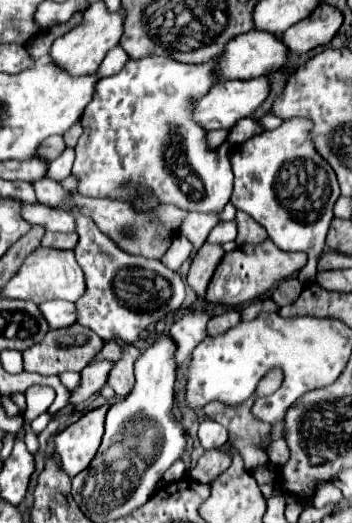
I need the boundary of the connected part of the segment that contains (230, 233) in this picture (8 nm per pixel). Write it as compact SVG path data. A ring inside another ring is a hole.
M231 220L231 222L221 222L221 224L217 224L217 226L211 230L207 242L225 244L225 242L233 242L235 238L237 238L237 222Z

